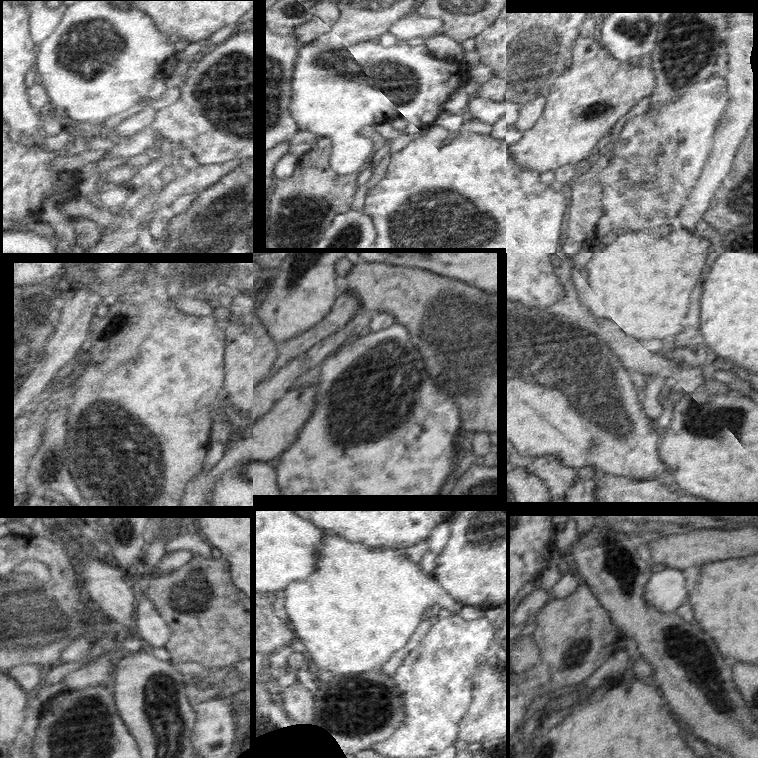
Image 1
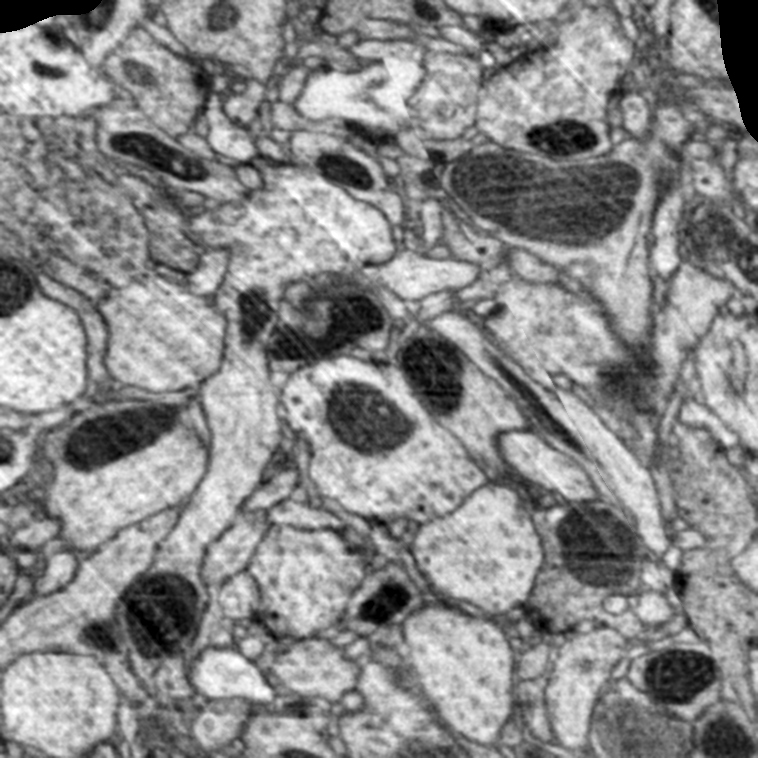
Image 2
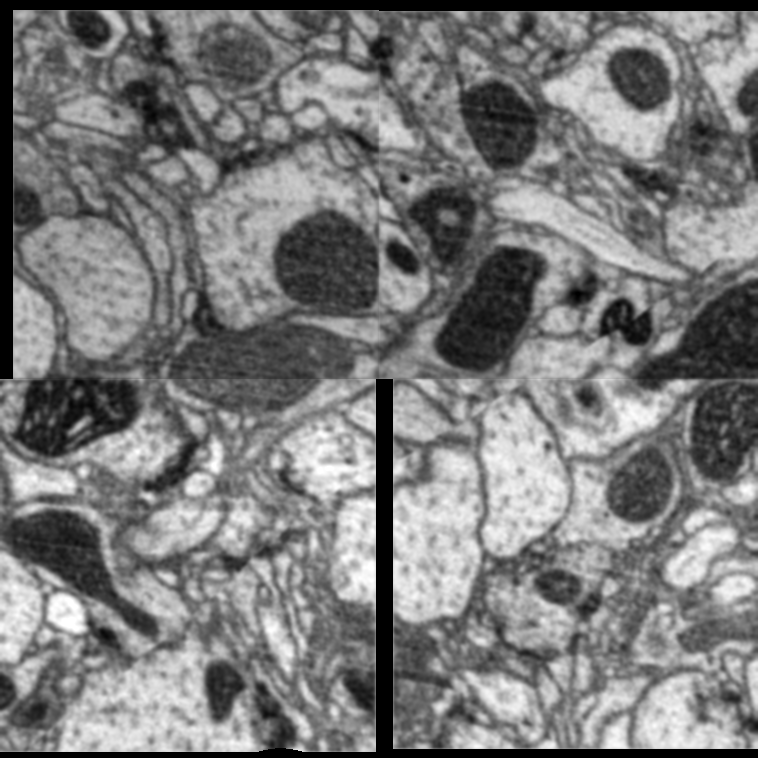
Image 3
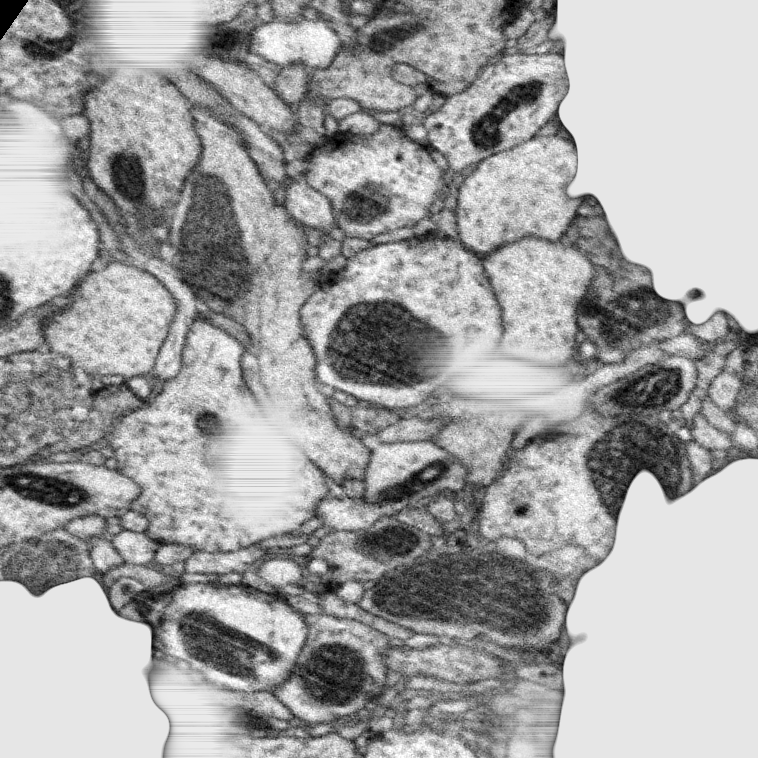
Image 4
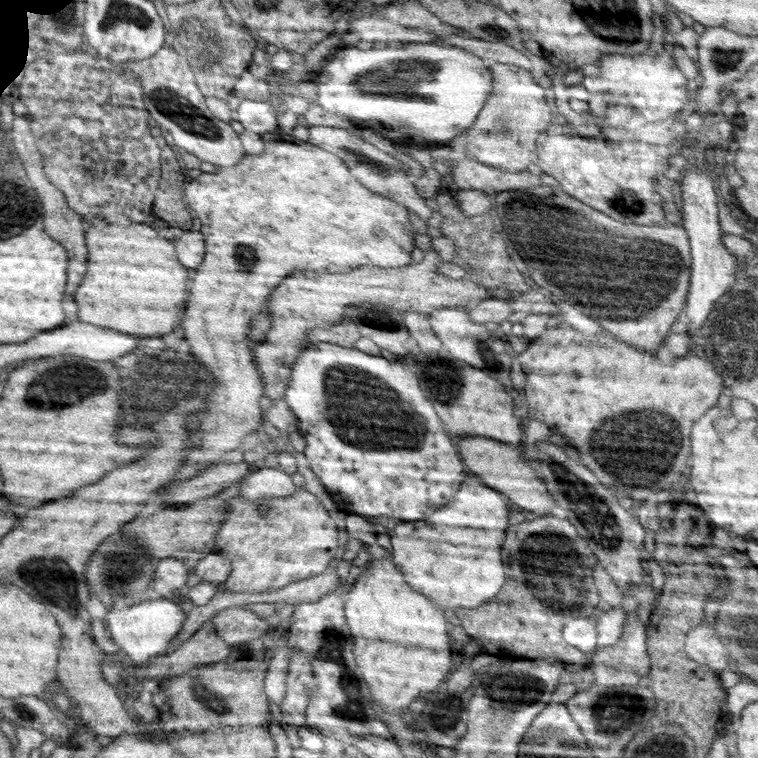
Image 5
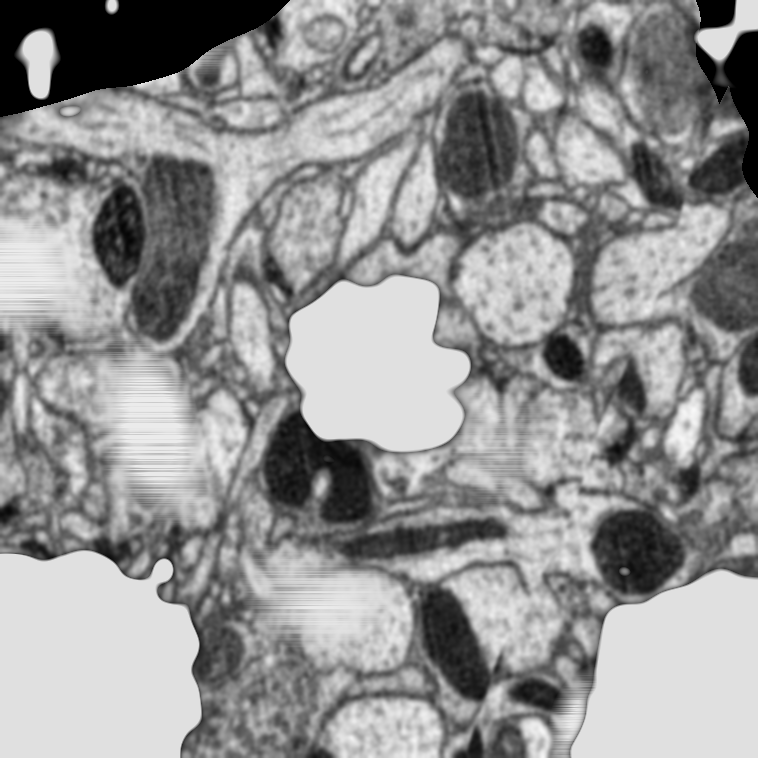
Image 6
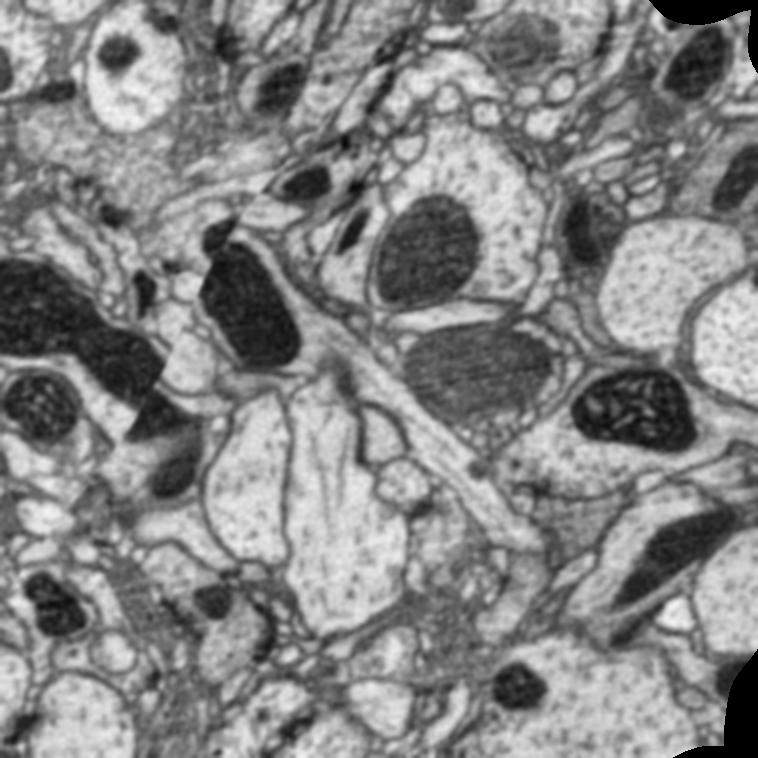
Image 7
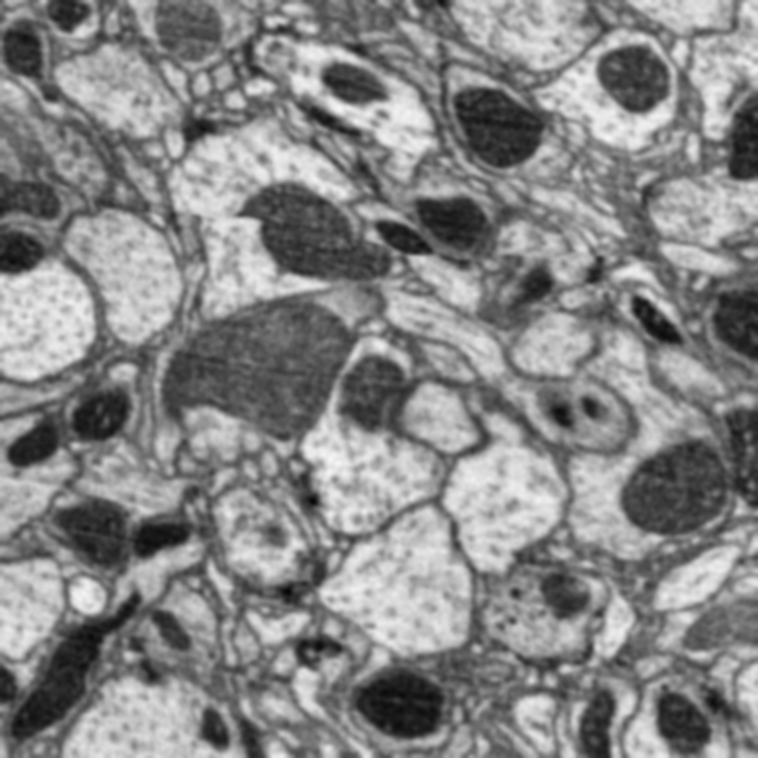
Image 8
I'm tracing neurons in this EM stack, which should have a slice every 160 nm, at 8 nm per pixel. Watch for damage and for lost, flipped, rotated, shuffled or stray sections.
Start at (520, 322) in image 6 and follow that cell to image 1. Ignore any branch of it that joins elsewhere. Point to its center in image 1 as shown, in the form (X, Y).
(243, 523)

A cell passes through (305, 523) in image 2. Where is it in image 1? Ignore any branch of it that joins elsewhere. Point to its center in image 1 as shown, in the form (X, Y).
(557, 479)

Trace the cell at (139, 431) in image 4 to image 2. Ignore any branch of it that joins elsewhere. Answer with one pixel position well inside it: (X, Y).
(303, 224)

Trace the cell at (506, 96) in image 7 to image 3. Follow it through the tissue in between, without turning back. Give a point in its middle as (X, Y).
(366, 102)

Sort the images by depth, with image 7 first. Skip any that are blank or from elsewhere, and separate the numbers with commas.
7, 3, 8, 1, 4, 5, 2, 6

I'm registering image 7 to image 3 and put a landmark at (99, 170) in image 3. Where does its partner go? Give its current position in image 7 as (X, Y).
(655, 166)

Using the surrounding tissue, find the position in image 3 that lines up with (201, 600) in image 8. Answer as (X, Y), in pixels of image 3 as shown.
(180, 595)

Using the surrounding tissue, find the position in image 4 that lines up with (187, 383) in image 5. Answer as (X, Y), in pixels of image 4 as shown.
(225, 265)

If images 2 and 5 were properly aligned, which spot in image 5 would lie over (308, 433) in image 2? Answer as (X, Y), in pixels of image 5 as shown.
(304, 413)

